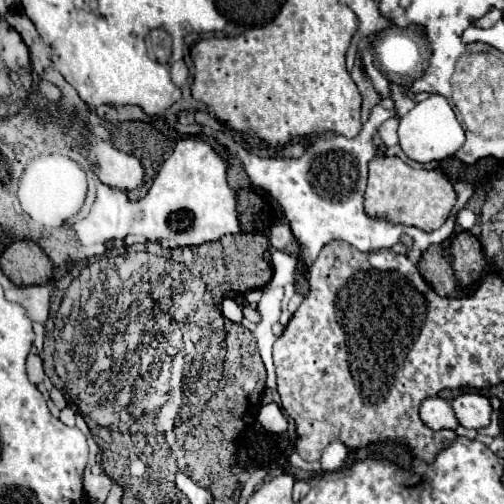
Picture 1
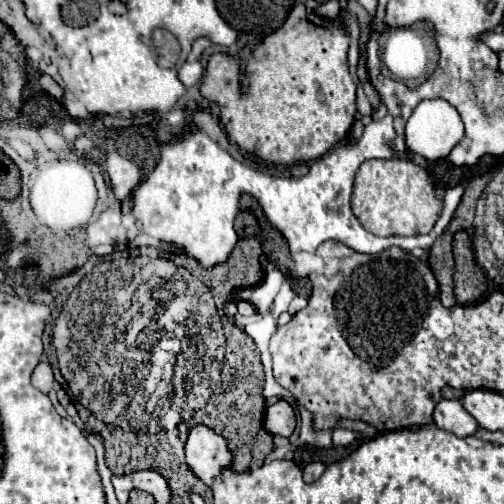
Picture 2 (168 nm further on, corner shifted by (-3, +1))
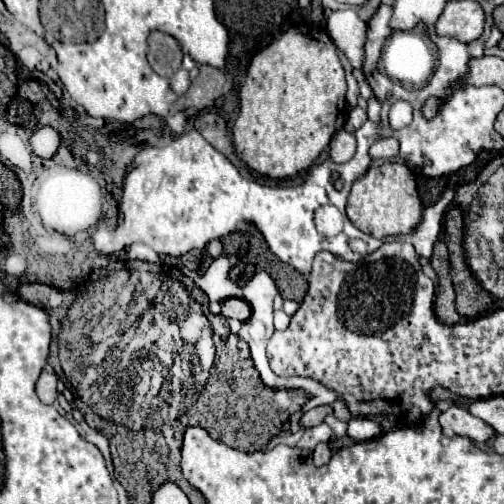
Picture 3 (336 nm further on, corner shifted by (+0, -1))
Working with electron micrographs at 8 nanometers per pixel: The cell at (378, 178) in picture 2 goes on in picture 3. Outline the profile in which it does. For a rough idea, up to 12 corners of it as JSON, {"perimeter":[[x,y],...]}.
{"perimeter":[[385,162],[351,188],[347,216],[375,238],[421,220],[411,170]]}

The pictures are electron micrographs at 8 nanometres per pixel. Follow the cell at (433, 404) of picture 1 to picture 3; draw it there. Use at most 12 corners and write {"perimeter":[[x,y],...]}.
{"perimeter":[[459,406],[439,416],[443,432],[489,442],[497,432]]}

